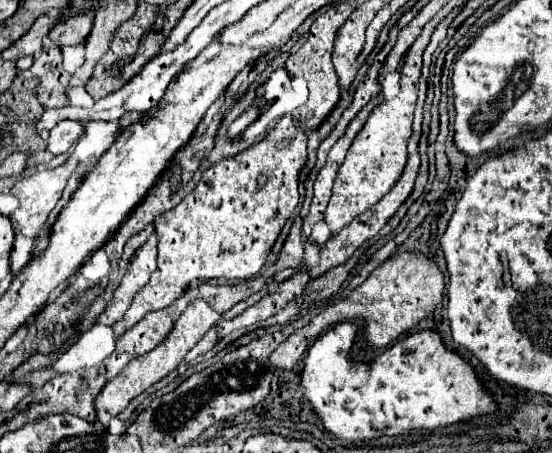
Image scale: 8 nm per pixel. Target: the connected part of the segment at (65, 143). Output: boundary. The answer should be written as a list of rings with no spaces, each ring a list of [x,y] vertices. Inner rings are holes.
[[[66,119],[60,121],[58,125],[54,125],[54,129],[50,131],[50,139],[48,139],[48,151],[52,155],[60,155],[66,153],[82,135],[84,135],[86,127],[82,121],[74,121],[74,119]]]

